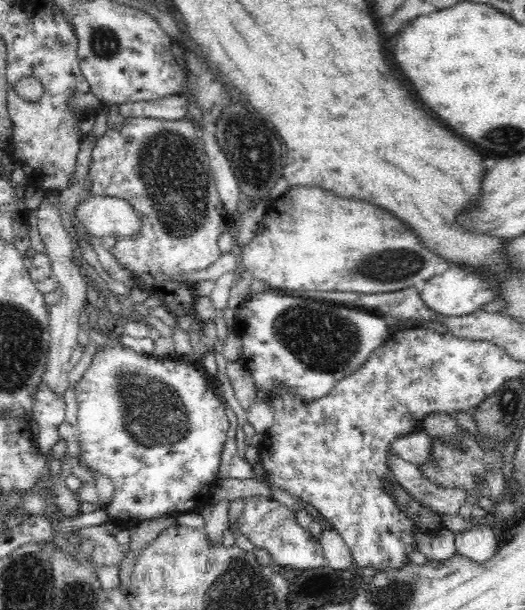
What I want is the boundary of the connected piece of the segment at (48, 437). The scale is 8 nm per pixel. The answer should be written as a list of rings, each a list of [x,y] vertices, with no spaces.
[[[45,383],[38,386],[37,395],[34,397],[33,414],[39,425],[38,445],[41,451],[49,452],[59,441],[56,427],[65,422],[65,399],[48,388]]]

